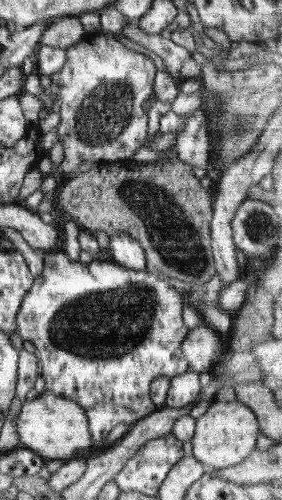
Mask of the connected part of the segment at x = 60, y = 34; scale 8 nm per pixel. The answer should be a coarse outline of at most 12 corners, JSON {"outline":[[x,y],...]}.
{"outline":[[73,16],[52,20],[39,44],[63,50],[87,35]]}

